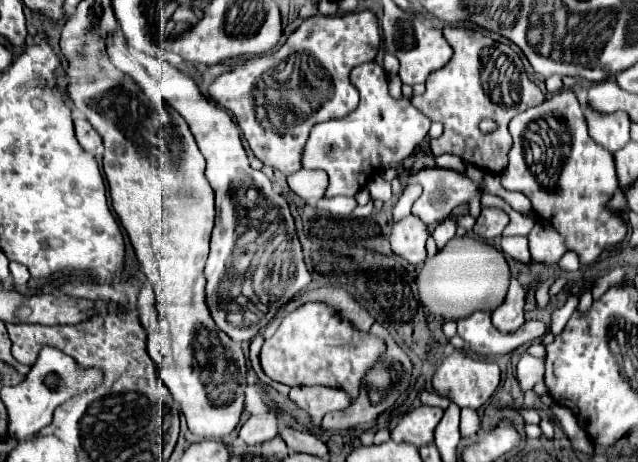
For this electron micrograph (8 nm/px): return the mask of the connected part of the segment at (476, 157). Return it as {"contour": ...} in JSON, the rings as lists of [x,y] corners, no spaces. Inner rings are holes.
{"contour":[[[445,26],[443,36],[455,50],[451,60],[429,76],[423,96],[411,98],[411,104],[429,120],[443,124],[443,134],[420,145],[423,155],[419,157],[419,163],[413,166],[435,166],[434,156],[449,152],[459,156],[463,162],[479,166],[481,170],[501,172],[507,166],[507,152],[511,148],[511,134],[507,130],[509,120],[521,110],[543,104],[545,94],[529,80],[527,72],[521,66],[519,54],[515,58],[513,52],[513,56],[509,58],[509,54],[503,52],[507,58],[497,60],[499,56],[495,56],[495,60],[491,60],[487,52],[489,48],[495,48],[495,44],[491,38],[481,38],[481,30]],[[481,118],[495,118],[499,122],[499,128],[493,134],[483,134],[477,126]]]}

